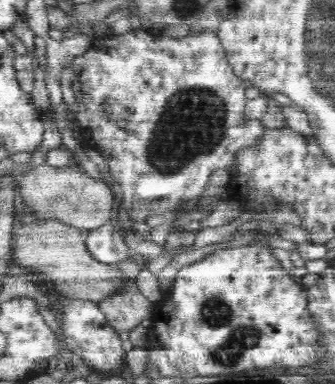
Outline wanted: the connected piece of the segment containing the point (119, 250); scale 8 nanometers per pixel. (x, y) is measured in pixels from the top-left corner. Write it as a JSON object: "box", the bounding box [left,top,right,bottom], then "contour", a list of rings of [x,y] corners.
{"box":[85,222,132,264],"contour":[[[110,222],[97,229],[86,231],[85,243],[91,257],[101,263],[117,264],[125,258],[132,257],[122,232]]]}

